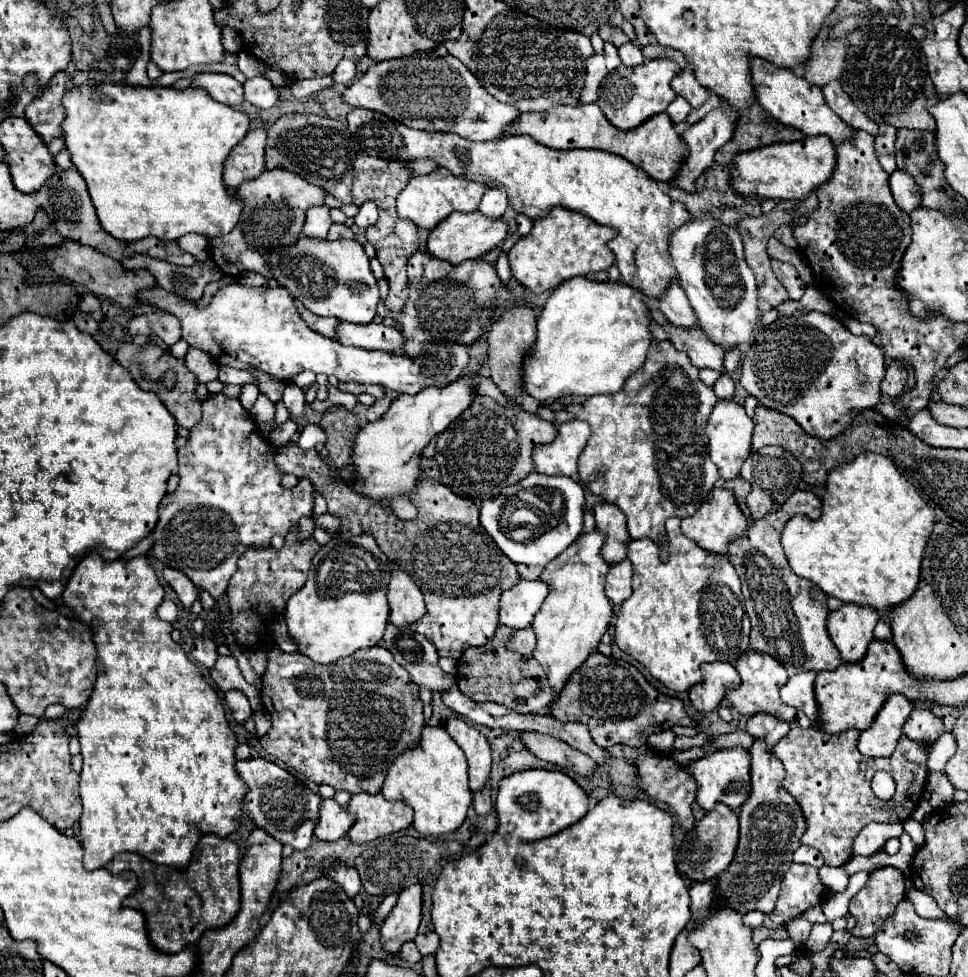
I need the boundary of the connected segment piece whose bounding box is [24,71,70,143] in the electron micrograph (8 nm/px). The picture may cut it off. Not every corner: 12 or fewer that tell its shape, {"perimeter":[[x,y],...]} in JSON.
{"perimeter":[[56,73],[26,107],[44,143],[62,135],[62,97],[70,75]]}

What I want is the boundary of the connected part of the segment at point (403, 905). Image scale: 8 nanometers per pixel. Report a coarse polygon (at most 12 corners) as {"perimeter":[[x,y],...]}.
{"perimeter":[[422,887],[404,889],[380,927],[388,955],[416,937]]}

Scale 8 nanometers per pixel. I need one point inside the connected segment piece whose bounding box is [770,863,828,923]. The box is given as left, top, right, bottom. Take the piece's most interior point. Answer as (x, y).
(801, 889)

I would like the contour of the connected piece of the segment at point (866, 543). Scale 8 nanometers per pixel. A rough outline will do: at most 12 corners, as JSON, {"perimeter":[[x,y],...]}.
{"perimeter":[[894,463],[828,475],[790,569],[886,613],[914,595],[934,509]]}

